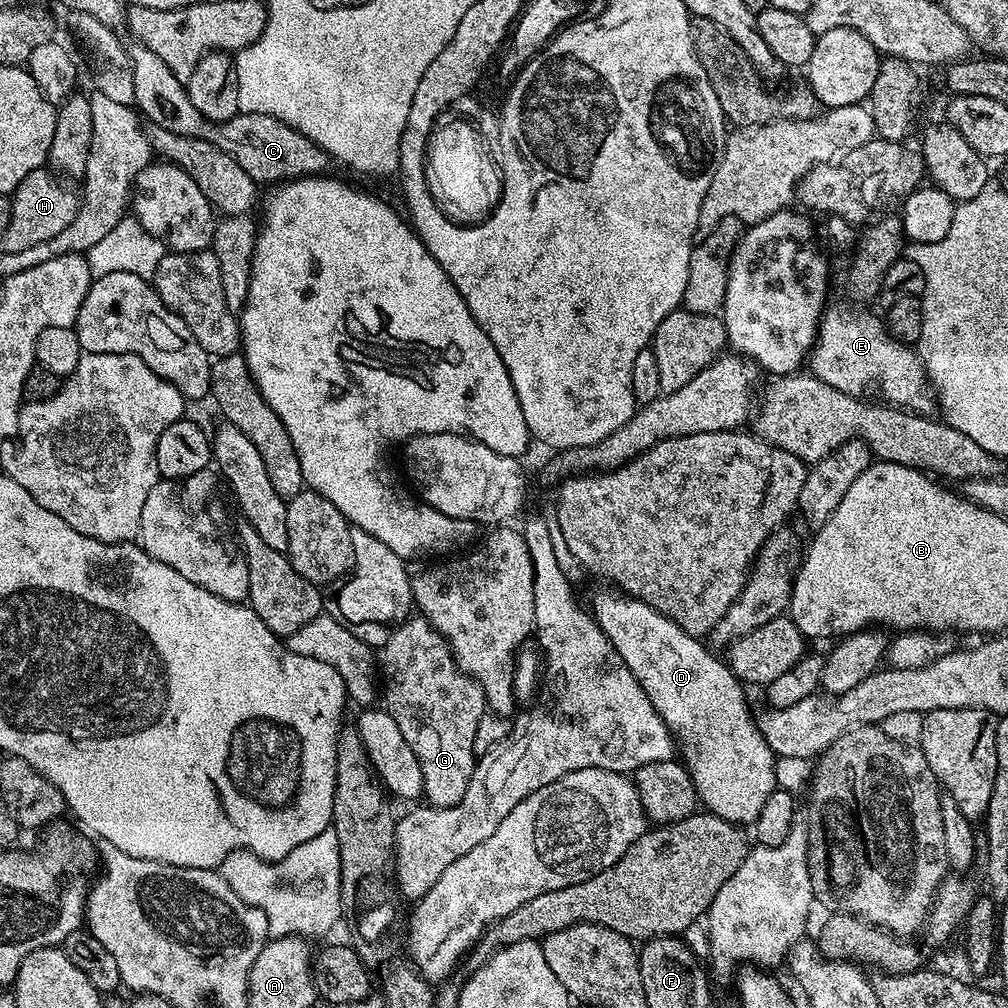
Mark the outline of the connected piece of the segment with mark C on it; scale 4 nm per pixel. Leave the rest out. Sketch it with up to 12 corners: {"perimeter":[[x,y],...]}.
{"perimeter":[[139,42],[127,51],[139,115],[212,143],[256,185],[323,173],[324,149],[270,114],[215,124]]}

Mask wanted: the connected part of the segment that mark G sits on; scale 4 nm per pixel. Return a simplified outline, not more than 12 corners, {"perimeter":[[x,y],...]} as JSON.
{"perimeter":[[423,618],[378,652],[433,808],[476,769],[480,684]]}

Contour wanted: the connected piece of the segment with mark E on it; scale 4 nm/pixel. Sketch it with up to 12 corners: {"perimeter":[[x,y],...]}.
{"perimeter":[[851,303],[809,352],[820,381],[917,414],[935,409],[919,353]]}

